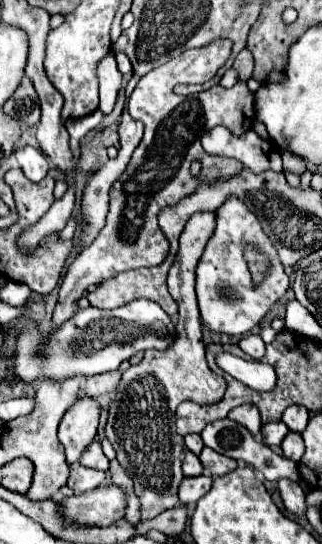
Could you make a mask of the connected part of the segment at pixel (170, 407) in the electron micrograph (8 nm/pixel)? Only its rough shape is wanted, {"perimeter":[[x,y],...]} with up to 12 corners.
{"perimeter":[[214,228],[180,236],[176,342],[122,374],[104,434],[142,520],[180,504],[178,404],[224,398],[206,362],[196,266]]}

